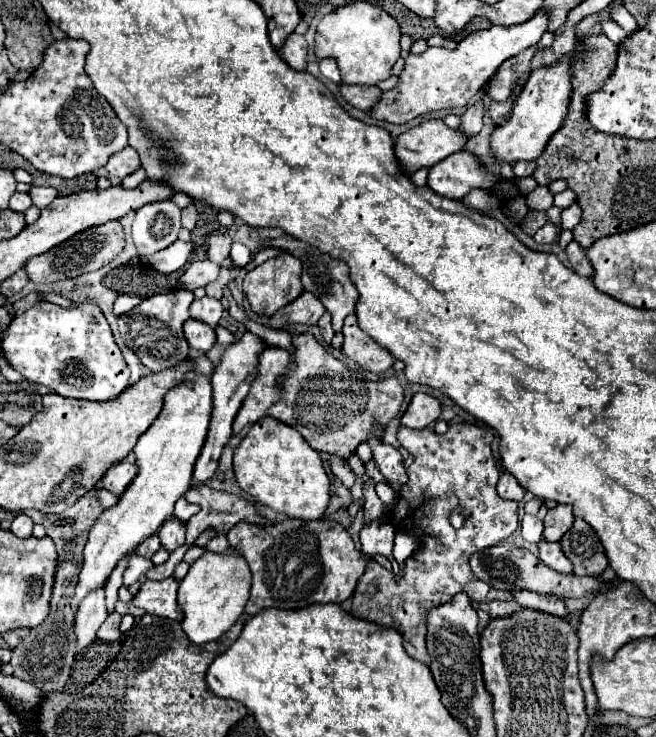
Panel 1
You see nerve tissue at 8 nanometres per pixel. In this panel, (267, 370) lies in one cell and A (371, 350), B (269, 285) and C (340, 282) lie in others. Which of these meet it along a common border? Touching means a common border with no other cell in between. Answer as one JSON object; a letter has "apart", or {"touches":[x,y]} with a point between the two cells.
{"A":{"touches":[364,370]},"B":"apart","C":"apart"}

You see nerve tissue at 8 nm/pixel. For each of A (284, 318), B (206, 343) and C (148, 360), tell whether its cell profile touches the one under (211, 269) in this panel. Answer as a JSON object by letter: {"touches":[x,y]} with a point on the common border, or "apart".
{"A":"apart","B":"apart","C":{"touches":[184,289]}}

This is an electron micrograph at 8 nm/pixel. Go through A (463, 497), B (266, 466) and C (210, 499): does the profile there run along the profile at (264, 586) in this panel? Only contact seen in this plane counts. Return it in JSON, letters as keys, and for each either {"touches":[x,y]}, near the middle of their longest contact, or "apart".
{"A":{"touches":[359,578]},"B":{"touches":[306,519]},"C":{"touches":[250,523]}}

